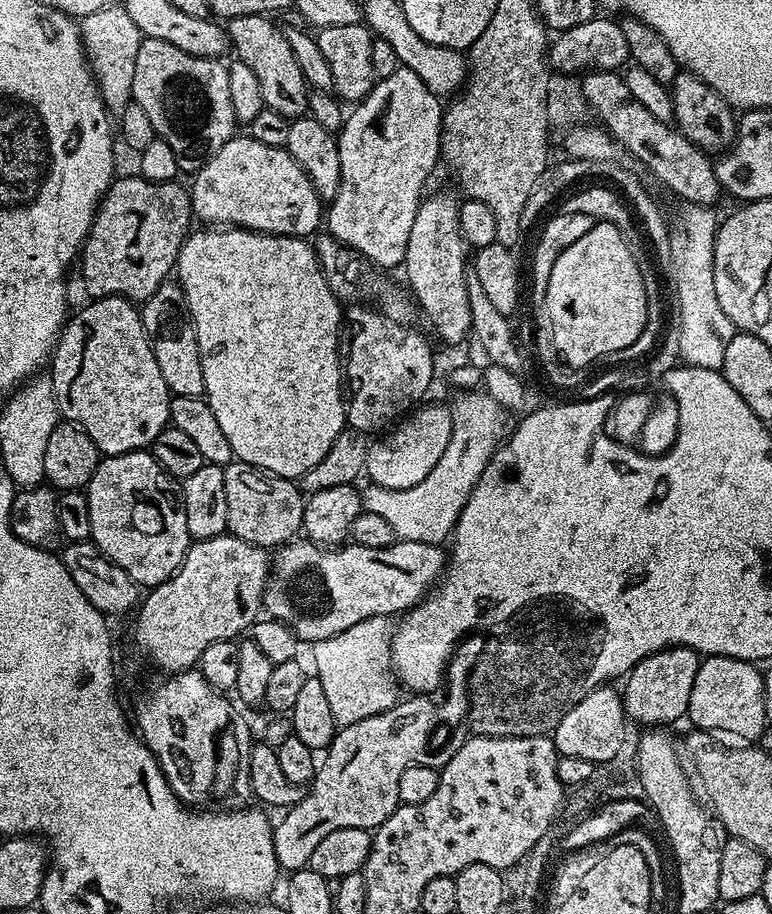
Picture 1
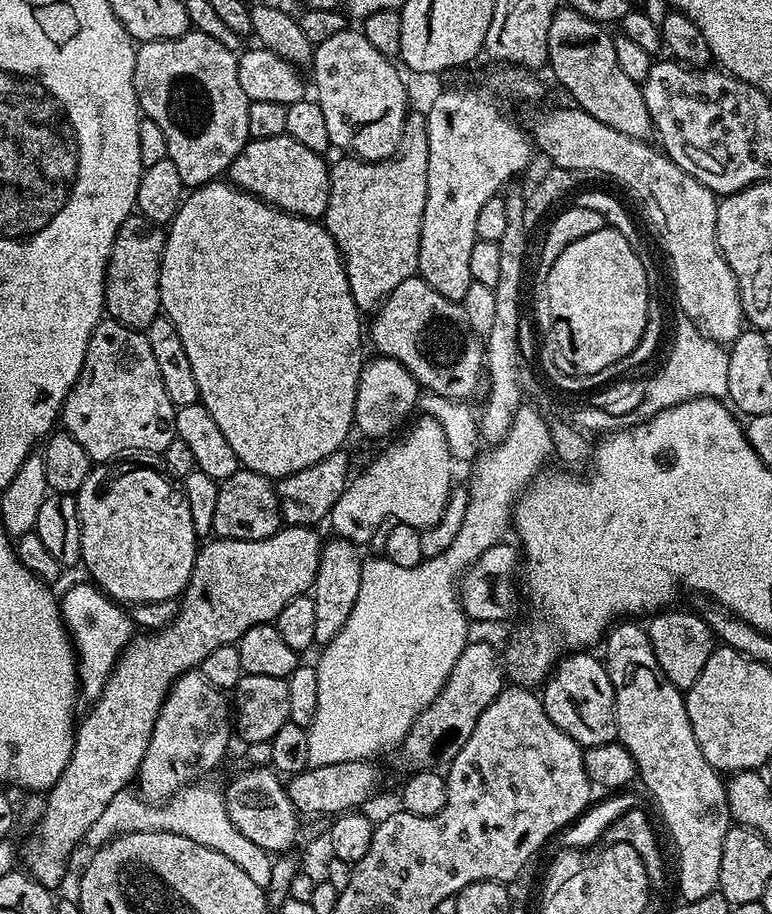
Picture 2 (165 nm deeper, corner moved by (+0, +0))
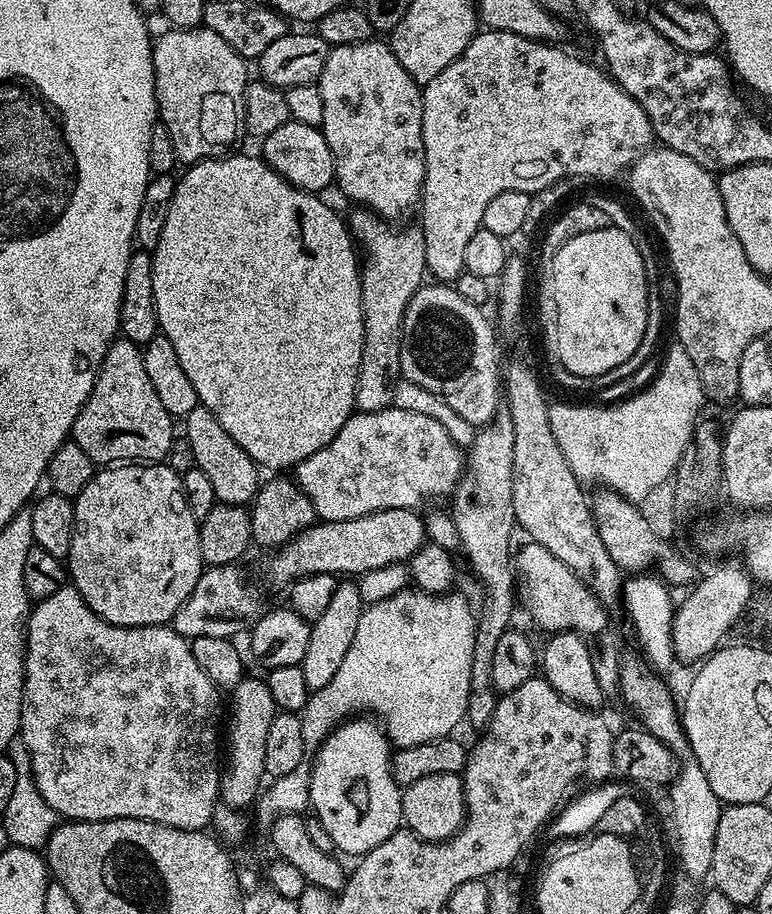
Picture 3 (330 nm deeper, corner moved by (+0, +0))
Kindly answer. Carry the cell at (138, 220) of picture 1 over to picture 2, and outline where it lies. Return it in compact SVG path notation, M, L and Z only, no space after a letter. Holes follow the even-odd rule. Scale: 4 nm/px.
M139 214L128 217L114 238L114 246L110 250L108 269L104 279L104 310L111 319L125 324L127 328L146 330L154 318L161 315L160 306L160 259L164 253L164 238L166 232L161 225L152 224Z

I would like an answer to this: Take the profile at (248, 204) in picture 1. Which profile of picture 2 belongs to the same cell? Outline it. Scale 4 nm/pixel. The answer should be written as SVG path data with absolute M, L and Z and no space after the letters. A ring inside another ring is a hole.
M287 134L278 138L249 139L238 158L234 158L234 162L228 167L226 176L243 192L248 192L291 216L320 220L328 205L330 190L330 164L324 159L321 153L310 150L310 146L302 146L302 142Z

